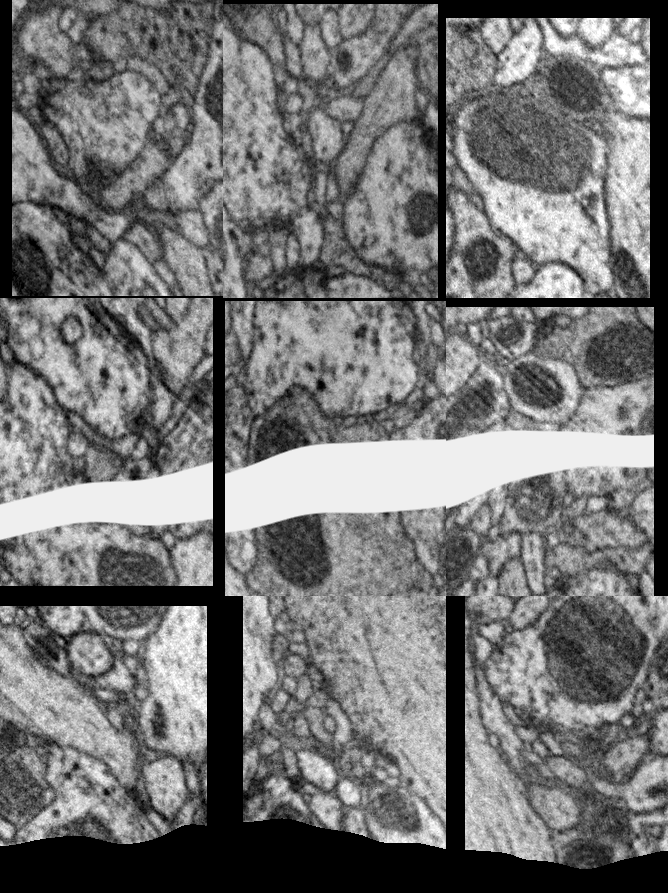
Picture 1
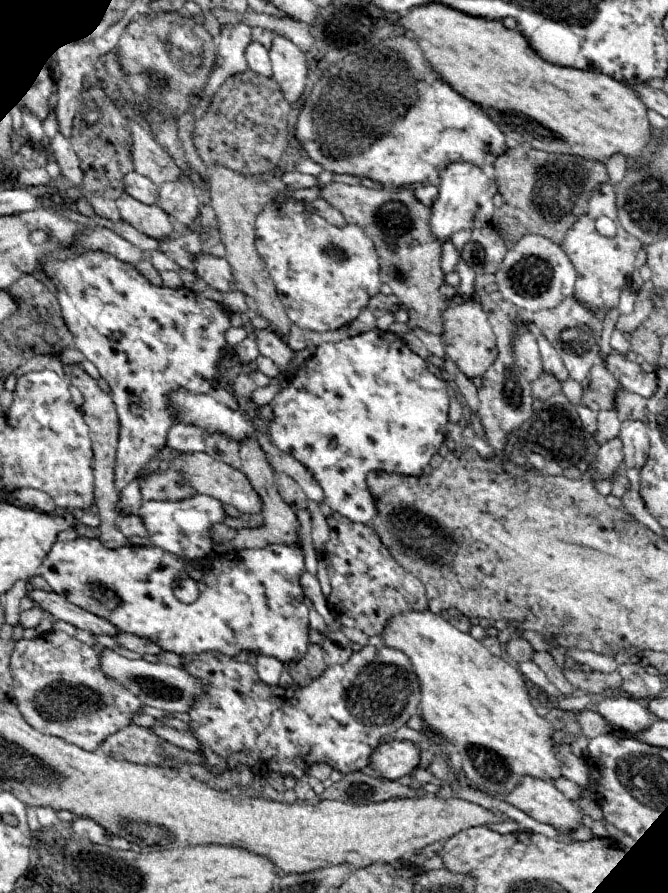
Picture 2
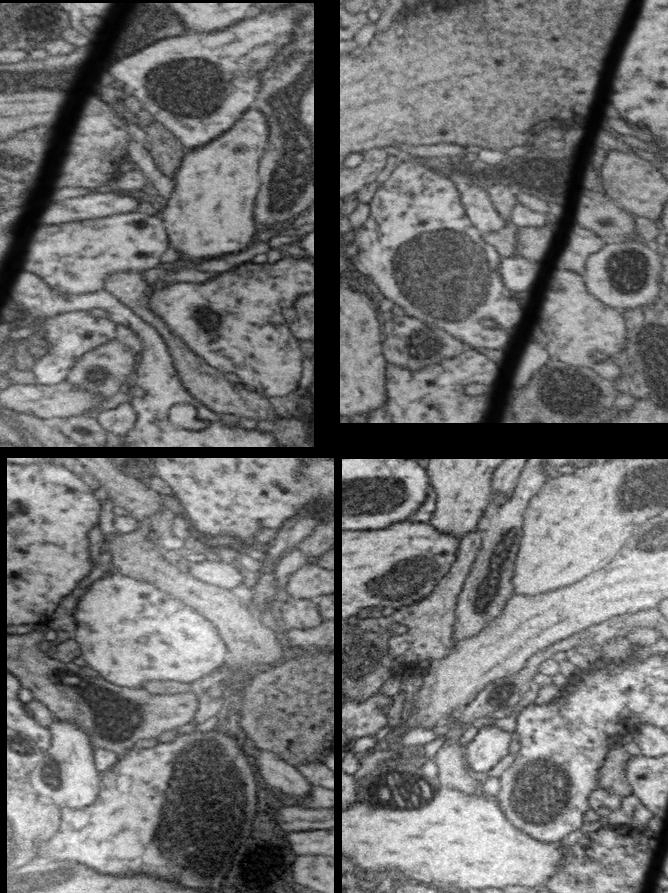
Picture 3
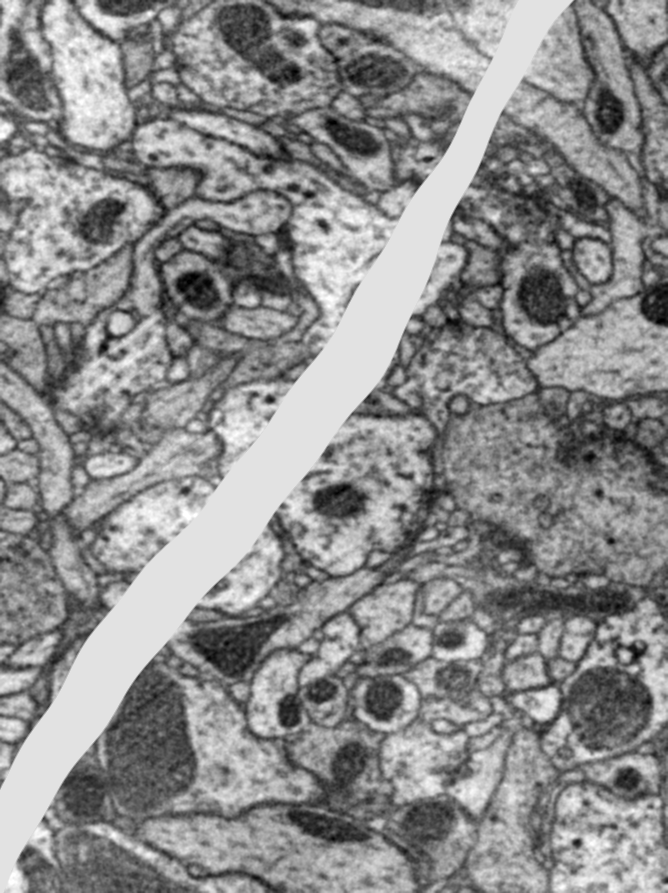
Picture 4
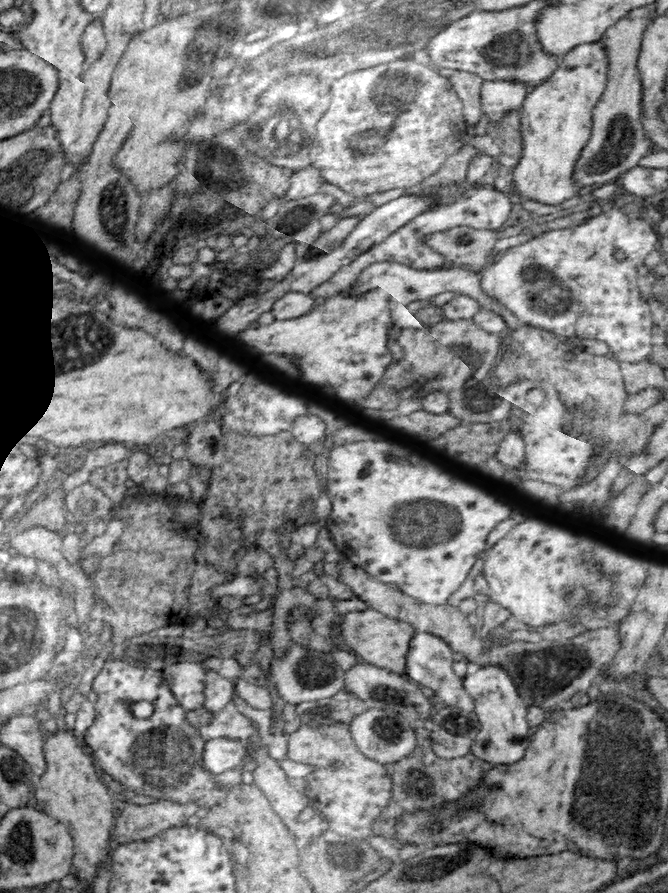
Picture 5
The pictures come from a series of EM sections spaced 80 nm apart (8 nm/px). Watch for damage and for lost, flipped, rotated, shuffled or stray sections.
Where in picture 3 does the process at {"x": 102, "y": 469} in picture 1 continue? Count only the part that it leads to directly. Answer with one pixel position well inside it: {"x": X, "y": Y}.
{"x": 612, "y": 778}

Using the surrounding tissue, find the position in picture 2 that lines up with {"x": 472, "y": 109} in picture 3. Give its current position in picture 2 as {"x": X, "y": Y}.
{"x": 584, "y": 534}

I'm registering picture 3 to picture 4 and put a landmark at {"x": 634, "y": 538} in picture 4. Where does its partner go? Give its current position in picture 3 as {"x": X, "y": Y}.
{"x": 417, "y": 101}

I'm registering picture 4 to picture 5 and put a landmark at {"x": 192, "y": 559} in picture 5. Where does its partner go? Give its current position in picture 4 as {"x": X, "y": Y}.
{"x": 570, "y": 511}

